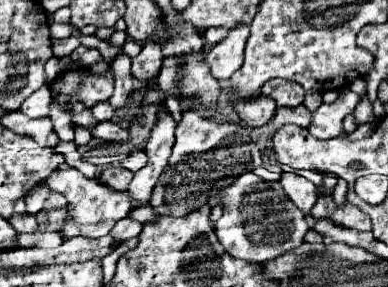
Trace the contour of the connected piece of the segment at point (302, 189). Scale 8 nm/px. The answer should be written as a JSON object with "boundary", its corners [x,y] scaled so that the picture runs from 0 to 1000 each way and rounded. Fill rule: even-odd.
{"boundary":[[[732,603],[722,624],[737,679],[753,693],[753,707],[784,742],[799,749],[804,721],[820,700],[820,659],[804,631],[763,610],[763,603]]]}

